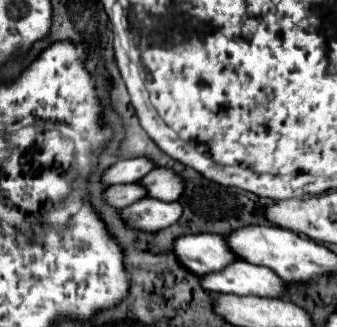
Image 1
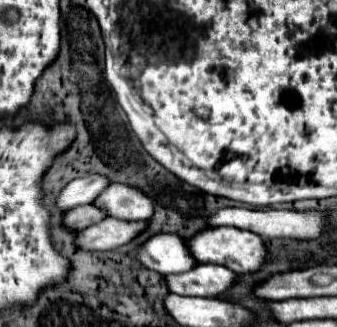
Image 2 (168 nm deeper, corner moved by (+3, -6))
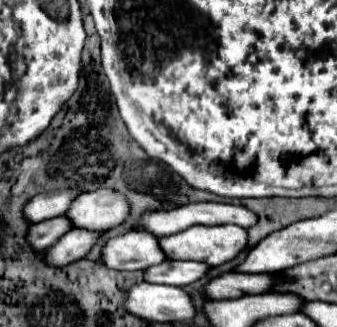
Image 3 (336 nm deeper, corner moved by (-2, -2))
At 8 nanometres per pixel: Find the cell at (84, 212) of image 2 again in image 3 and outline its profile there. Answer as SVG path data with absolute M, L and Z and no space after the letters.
M55 216L49 220L43 220L39 224L33 224L29 230L29 242L35 246L35 250L45 250L57 242L63 234L67 234L73 228L73 222L67 216Z

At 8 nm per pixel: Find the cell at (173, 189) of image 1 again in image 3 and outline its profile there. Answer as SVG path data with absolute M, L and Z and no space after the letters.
M99 188L81 194L71 204L71 210L65 216L71 218L75 228L109 230L123 224L129 212L131 202L127 200L125 194L111 188Z

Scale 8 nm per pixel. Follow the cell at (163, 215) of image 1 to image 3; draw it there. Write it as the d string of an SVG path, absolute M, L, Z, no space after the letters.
M73 228L49 248L47 258L51 258L51 262L55 262L55 266L65 266L67 262L85 258L101 236L103 236L103 232Z

